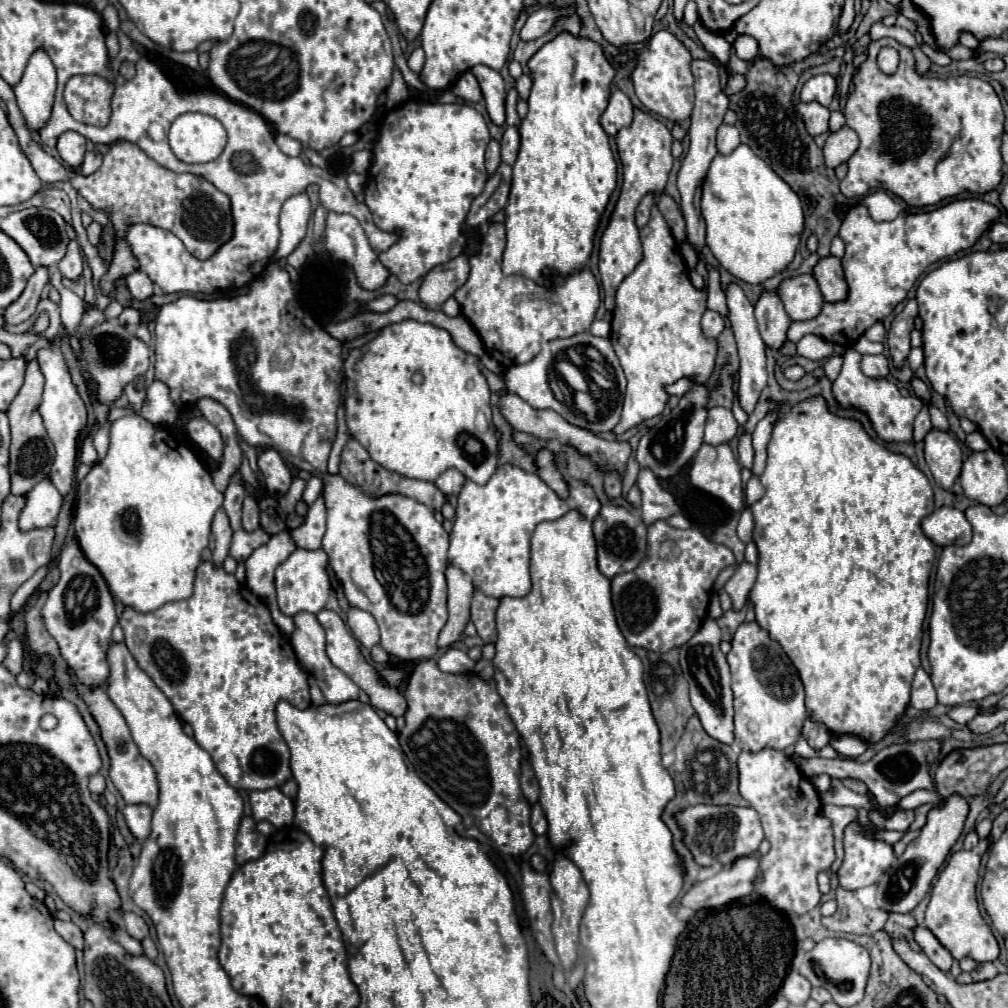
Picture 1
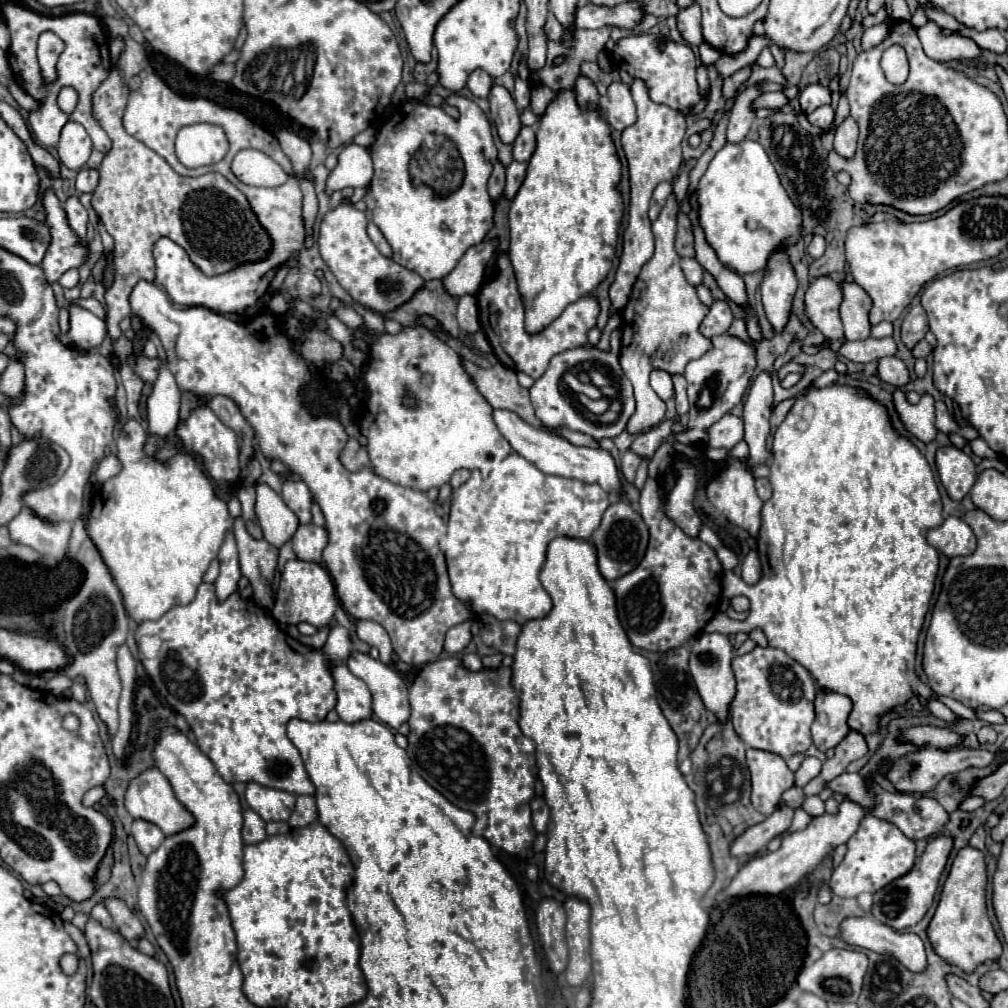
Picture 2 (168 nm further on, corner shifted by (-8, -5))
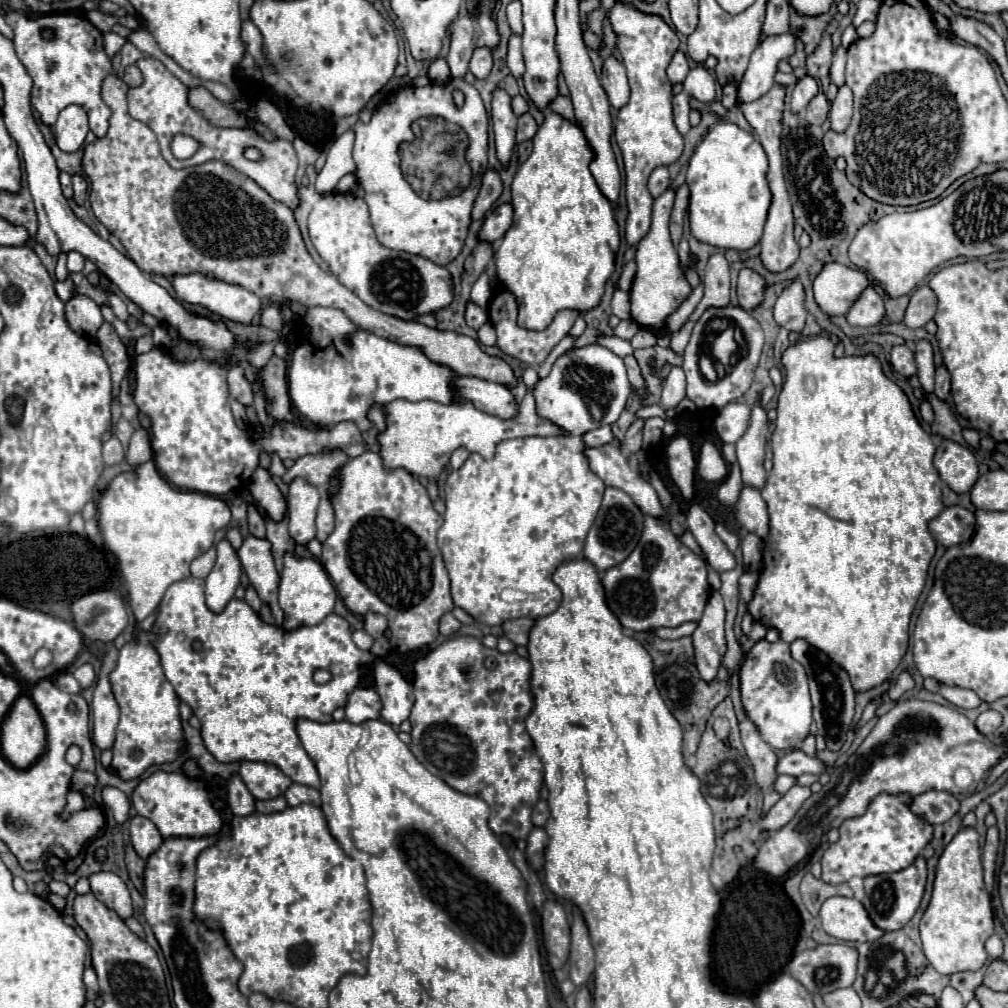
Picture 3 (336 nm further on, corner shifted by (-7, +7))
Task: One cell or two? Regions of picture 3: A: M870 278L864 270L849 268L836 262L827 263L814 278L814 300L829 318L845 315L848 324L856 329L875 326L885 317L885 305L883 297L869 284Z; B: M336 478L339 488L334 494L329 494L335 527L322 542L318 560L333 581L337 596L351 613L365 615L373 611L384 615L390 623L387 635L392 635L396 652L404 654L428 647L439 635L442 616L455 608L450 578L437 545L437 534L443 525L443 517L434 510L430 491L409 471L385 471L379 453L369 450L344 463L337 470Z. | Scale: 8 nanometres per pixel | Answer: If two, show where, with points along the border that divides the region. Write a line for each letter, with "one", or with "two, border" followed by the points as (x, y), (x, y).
A: two, border (869, 285), (851, 303), (845, 312), (845, 316)
B: one

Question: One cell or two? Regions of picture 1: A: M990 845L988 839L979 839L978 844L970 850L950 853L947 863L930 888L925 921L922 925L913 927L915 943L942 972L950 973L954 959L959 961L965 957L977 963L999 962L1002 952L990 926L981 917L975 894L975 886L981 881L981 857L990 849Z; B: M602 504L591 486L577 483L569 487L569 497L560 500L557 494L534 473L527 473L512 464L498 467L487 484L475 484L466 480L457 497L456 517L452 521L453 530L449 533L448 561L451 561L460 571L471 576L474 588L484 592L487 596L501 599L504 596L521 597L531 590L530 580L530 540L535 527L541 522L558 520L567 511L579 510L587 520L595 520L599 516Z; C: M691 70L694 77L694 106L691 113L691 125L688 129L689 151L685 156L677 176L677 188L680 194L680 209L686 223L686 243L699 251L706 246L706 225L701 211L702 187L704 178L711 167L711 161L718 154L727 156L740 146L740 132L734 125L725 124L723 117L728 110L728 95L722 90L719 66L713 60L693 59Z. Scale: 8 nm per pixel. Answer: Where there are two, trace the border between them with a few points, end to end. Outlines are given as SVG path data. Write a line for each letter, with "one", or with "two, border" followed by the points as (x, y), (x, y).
A: two, border (923, 923), (938, 941), (954, 958)
B: one
C: two, border (724, 123), (715, 132), (715, 147), (718, 152)

